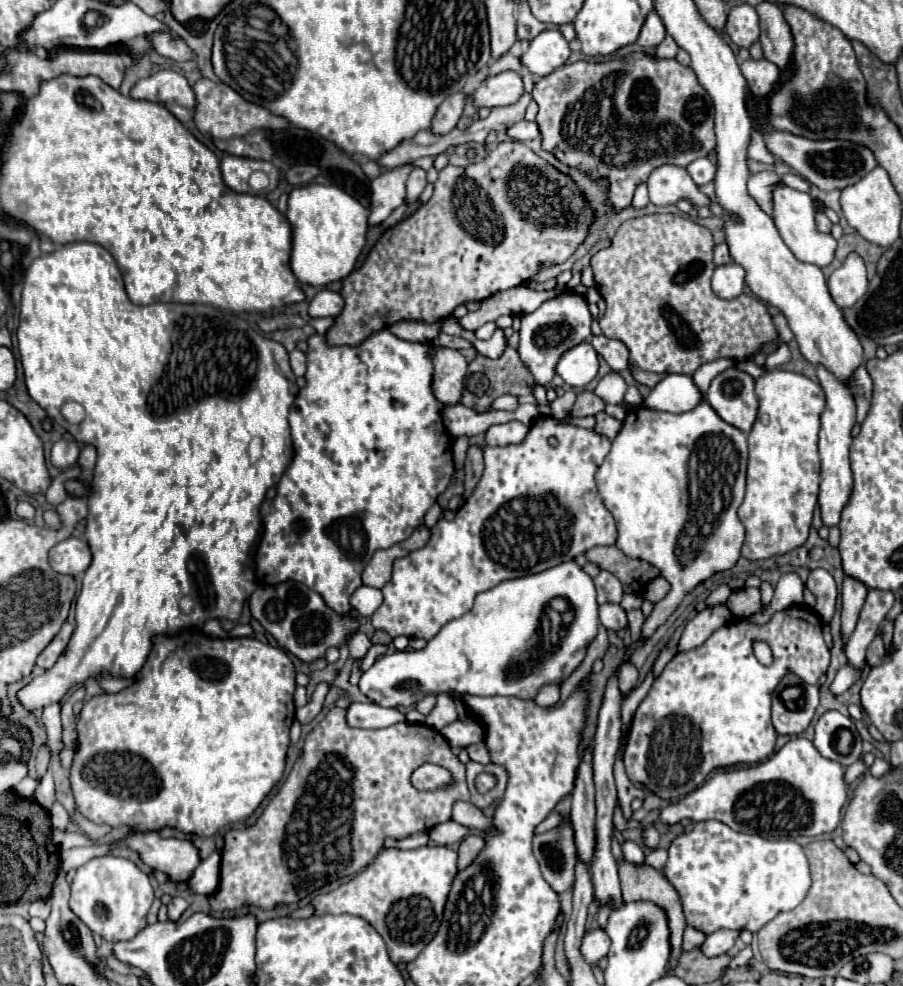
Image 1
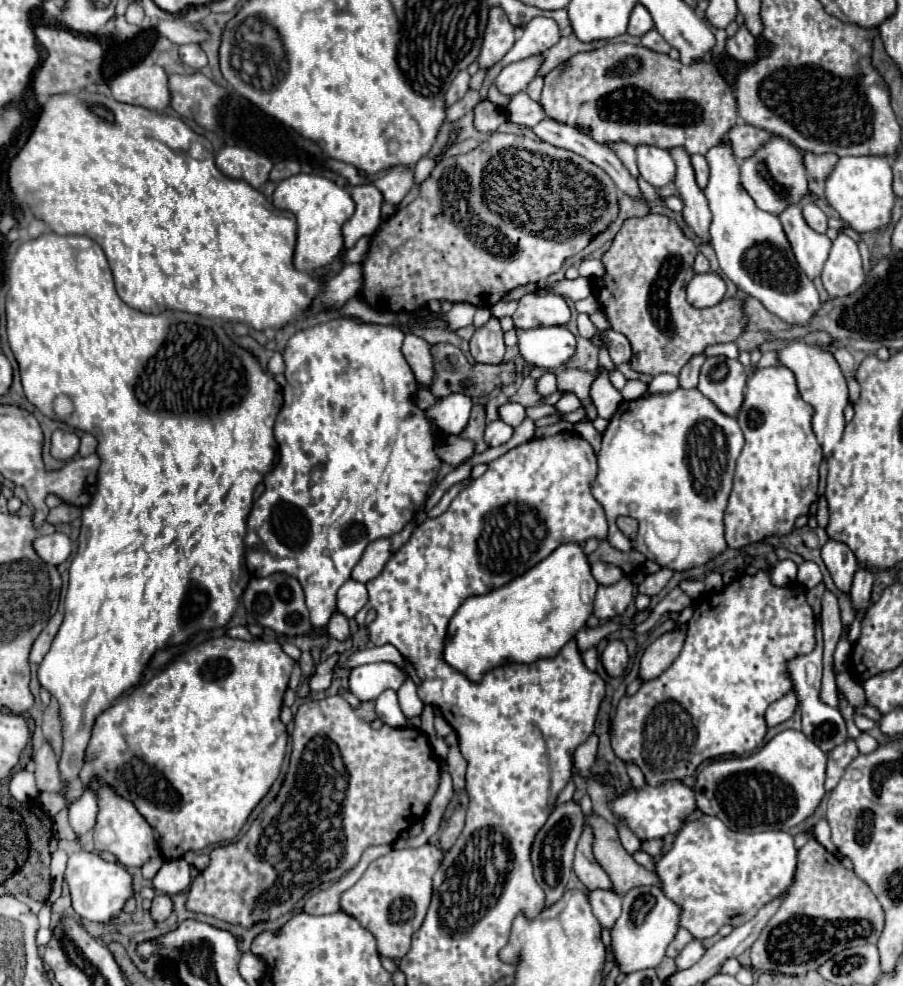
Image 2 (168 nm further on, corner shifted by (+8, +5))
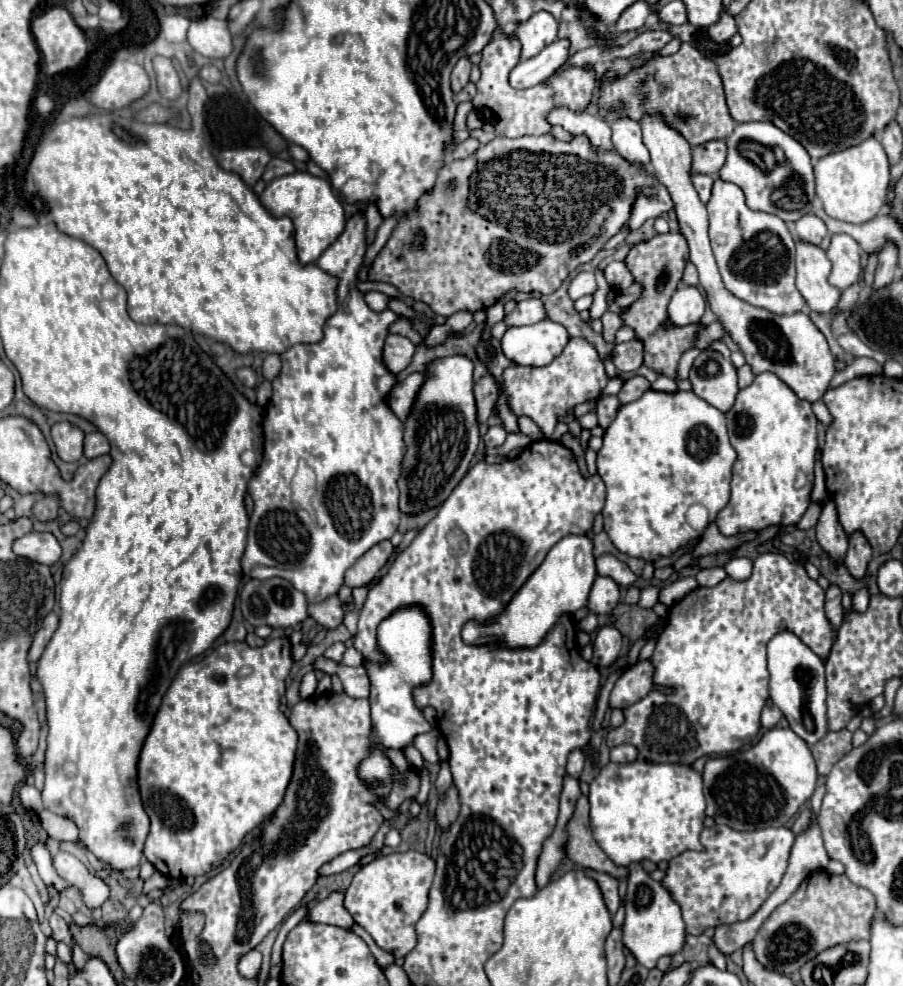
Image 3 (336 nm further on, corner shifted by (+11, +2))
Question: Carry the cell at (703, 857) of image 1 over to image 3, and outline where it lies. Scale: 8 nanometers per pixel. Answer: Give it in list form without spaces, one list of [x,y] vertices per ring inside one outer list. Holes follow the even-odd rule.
[[[714,824],[700,834],[704,850],[686,850],[668,862],[662,886],[682,908],[686,934],[700,936],[706,928],[732,924],[750,918],[762,902],[776,890],[794,844],[788,828],[764,828],[754,832],[736,832]]]

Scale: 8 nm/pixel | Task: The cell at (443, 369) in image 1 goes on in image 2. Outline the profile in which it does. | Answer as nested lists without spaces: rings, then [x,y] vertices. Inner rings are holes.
[[[405,333],[401,351],[413,369],[415,379],[429,387],[429,381],[433,381],[433,357],[429,353],[429,343],[413,333]]]

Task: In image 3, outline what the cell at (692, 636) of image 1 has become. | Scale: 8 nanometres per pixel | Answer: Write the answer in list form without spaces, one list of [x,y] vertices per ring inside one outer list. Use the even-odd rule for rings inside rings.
[[[650,660],[636,662],[616,680],[614,690],[610,694],[610,706],[626,708],[644,698],[654,688],[652,676],[654,676],[654,664]]]

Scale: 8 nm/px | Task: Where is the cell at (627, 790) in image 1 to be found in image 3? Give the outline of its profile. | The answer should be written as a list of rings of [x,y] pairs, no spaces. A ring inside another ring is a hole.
[[[632,864],[626,894],[626,918],[622,926],[622,944],[634,954],[638,964],[654,968],[662,956],[674,956],[676,952],[680,952],[684,940],[686,932],[680,906],[672,900],[670,892],[660,882],[650,880],[640,864]]]

